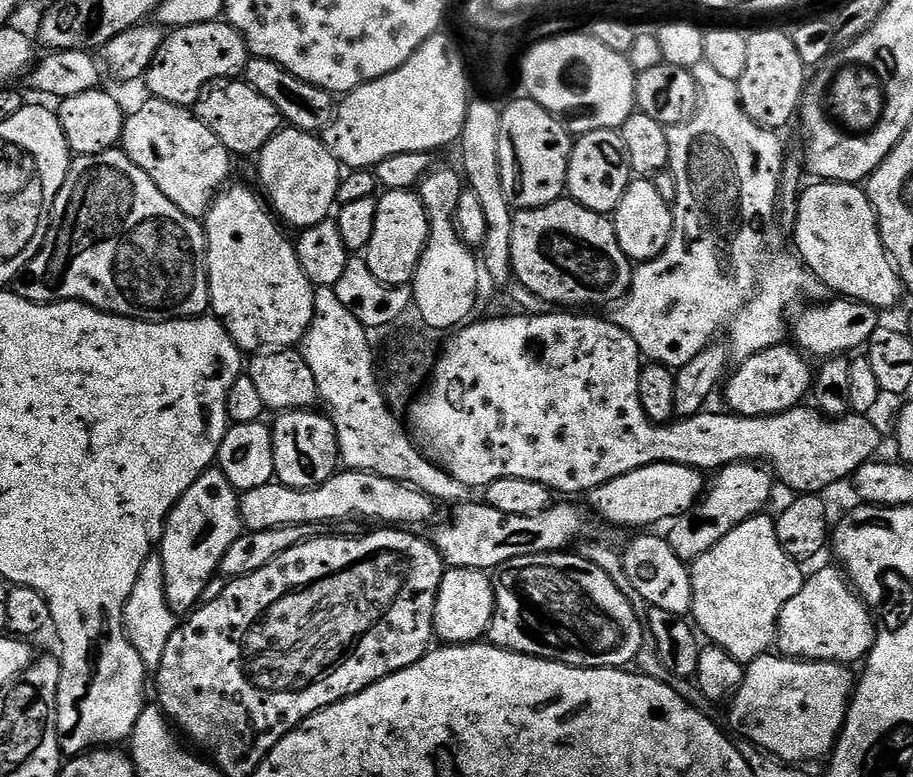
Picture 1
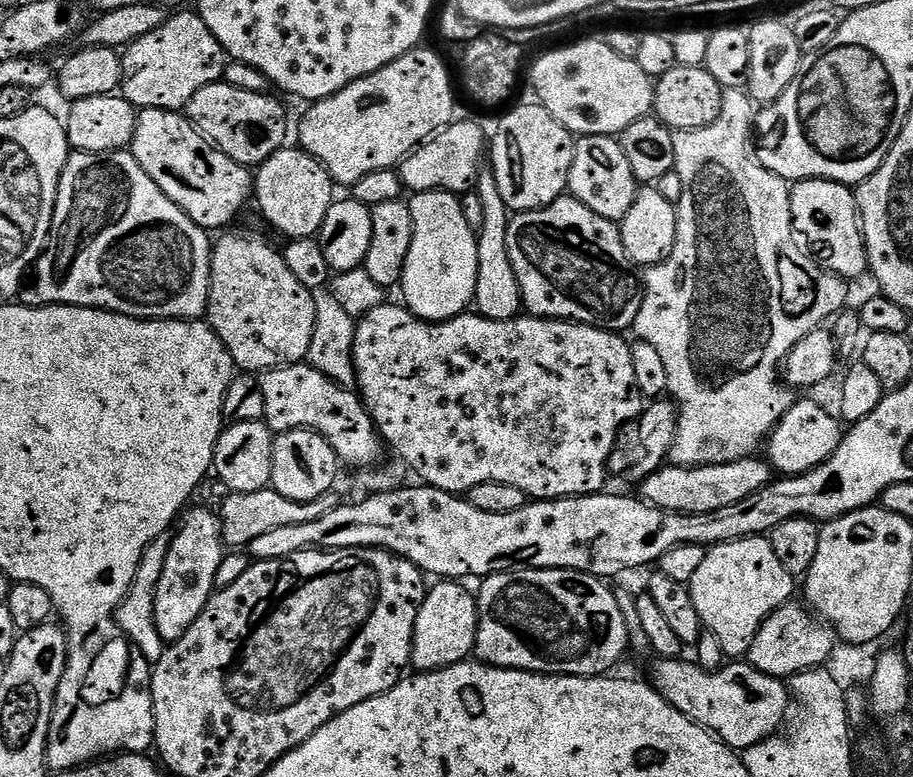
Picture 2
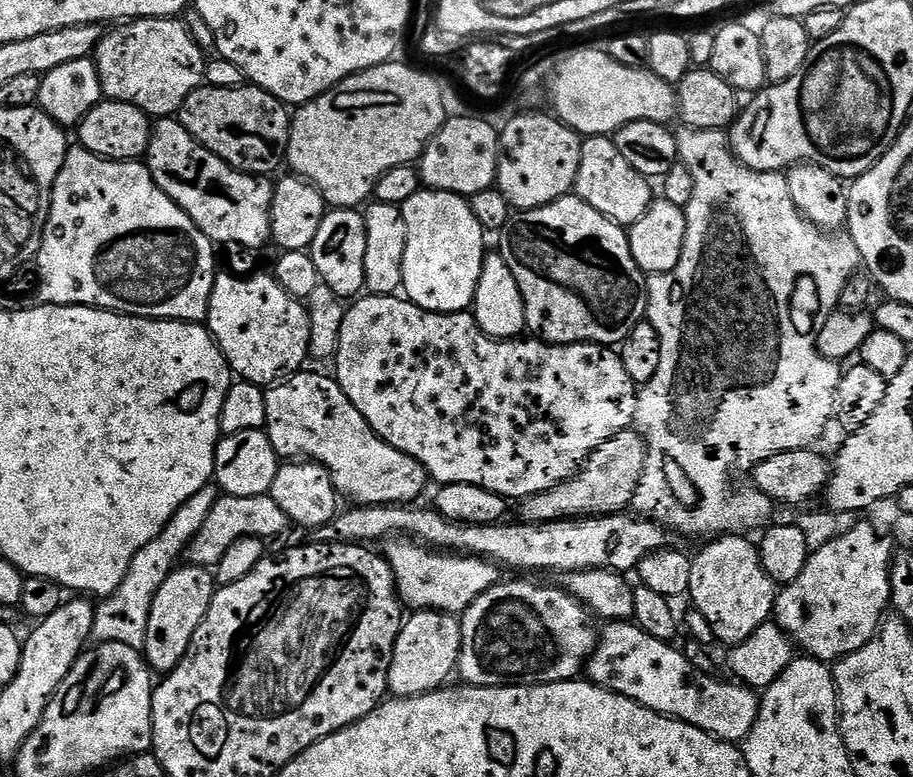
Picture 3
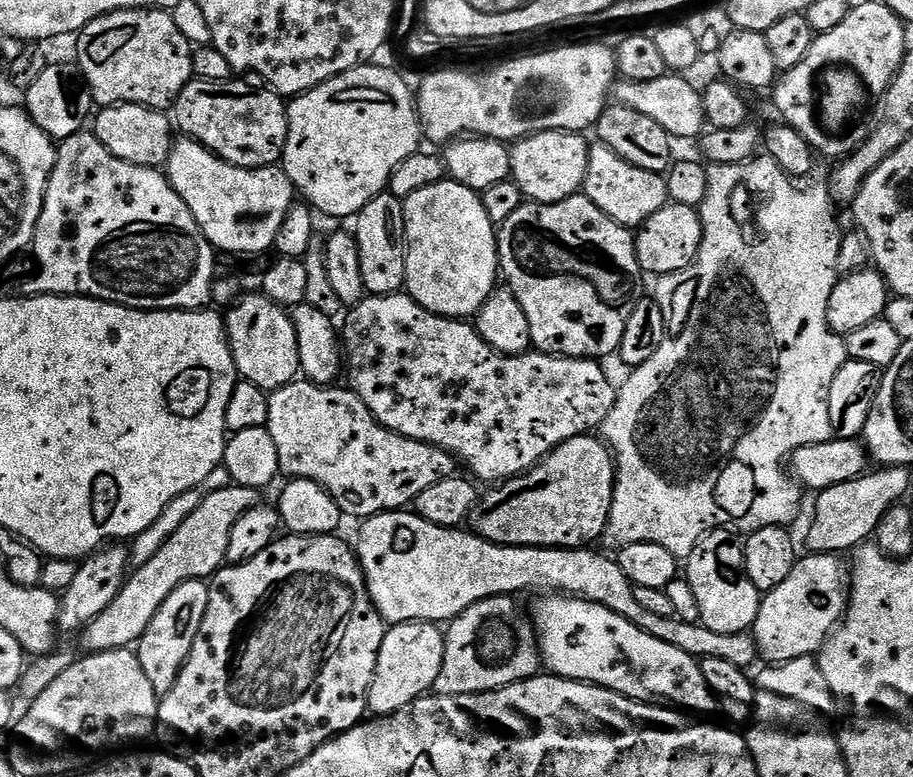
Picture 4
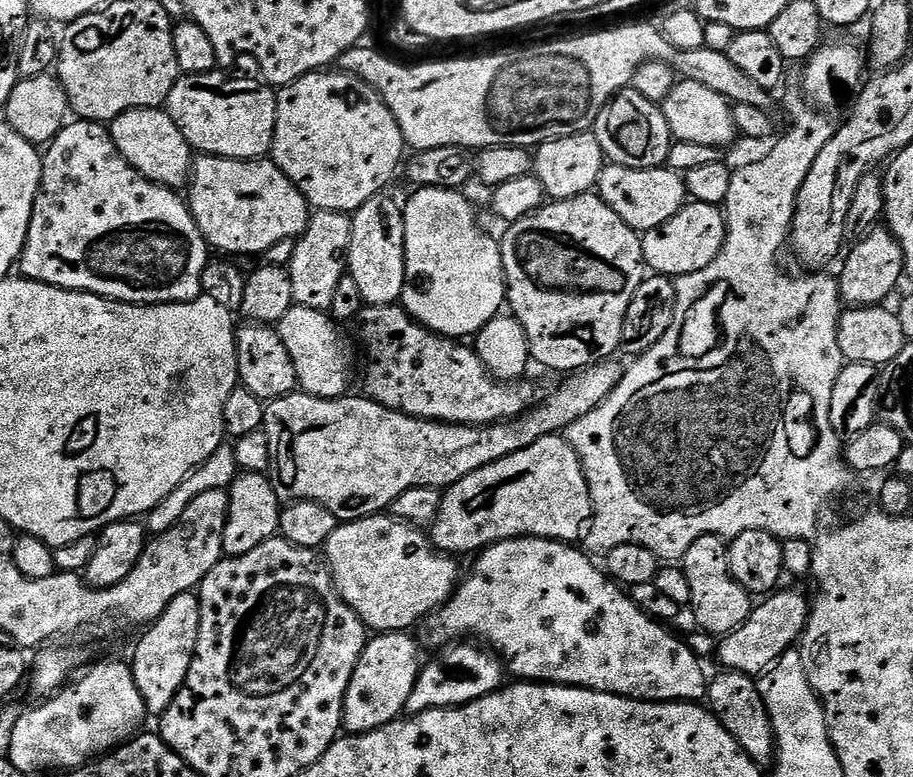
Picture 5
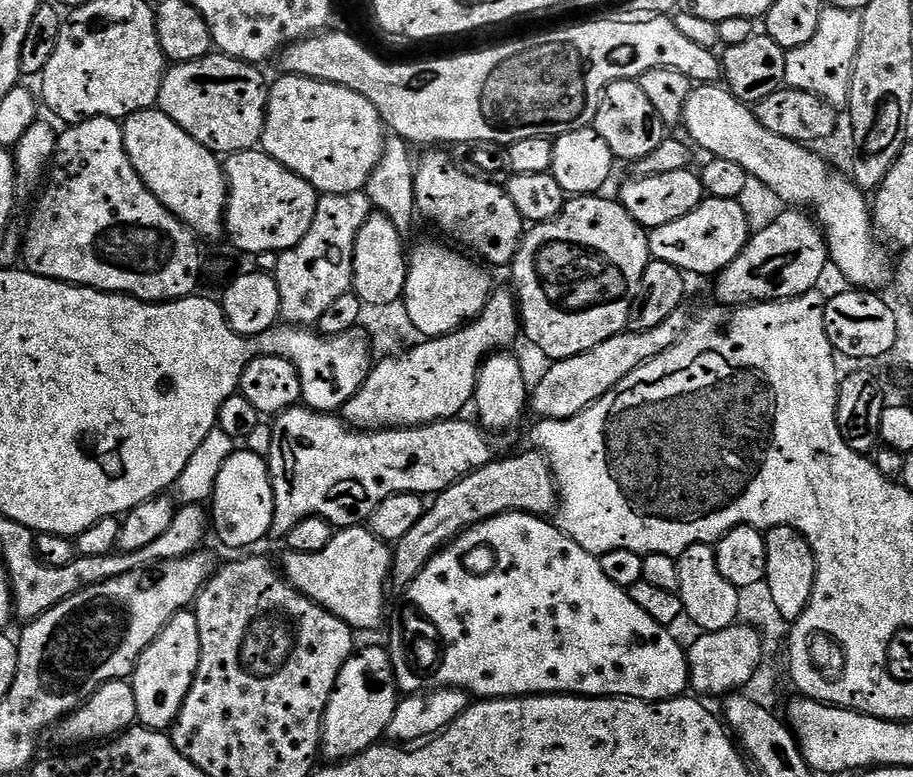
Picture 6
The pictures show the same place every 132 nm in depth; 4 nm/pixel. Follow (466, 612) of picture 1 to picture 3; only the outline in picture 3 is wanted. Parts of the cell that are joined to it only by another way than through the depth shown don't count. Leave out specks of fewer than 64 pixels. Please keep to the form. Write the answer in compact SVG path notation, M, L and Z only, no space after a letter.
M416 610L405 619L400 626L400 633L392 651L392 661L388 671L388 690L393 697L420 696L423 692L435 692L437 688L445 687L448 680L457 671L460 662L460 647L462 634L460 620L453 613L443 610Z

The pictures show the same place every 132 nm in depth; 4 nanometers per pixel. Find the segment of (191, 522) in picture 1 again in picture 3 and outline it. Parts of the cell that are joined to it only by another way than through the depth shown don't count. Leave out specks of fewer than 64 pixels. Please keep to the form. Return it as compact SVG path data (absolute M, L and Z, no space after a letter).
M177 567L168 575L166 582L162 582L150 610L150 626L146 626L146 642L142 655L147 660L149 669L156 674L172 672L182 662L194 638L194 630L198 630L202 618L206 618L206 610L218 587L213 573L207 567L187 567Z

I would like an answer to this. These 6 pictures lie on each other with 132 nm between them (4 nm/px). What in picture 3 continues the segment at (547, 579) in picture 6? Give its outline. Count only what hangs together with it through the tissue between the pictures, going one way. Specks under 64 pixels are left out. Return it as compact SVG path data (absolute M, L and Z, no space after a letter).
M608 622L603 625L600 641L596 643L596 651L586 662L586 676L593 684L608 688L611 692L622 694L631 700L637 700L642 706L660 712L663 716L671 716L677 720L685 720L703 732L711 732L720 740L743 742L750 734L754 722L758 718L760 696L747 684L716 680L715 675L708 675L696 669L687 661L683 651L667 640L659 640L646 634L635 622Z

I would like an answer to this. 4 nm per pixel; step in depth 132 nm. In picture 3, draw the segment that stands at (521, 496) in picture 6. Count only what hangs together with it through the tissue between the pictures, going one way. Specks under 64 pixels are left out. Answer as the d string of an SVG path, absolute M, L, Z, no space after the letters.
M635 430L620 432L614 439L598 446L596 452L591 452L586 463L570 479L525 498L519 505L519 519L526 524L545 524L551 520L623 513L631 505L645 466L644 437Z

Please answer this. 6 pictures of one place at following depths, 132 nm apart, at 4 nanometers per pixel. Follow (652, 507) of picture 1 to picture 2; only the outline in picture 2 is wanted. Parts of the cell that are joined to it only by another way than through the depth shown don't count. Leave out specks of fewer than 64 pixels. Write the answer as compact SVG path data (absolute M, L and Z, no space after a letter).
M747 456L729 464L701 464L699 466L665 466L647 476L639 485L639 495L647 503L671 512L691 512L693 516L717 512L742 498L750 498L758 490L772 483L774 469L767 459Z

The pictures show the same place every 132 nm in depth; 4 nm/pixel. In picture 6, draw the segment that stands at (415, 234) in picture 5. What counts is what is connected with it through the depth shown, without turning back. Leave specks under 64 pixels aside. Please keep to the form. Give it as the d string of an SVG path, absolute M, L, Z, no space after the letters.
M420 244L410 252L402 303L413 329L424 338L449 336L475 320L494 291L492 280L479 268L481 265L463 251L452 248L444 244Z

